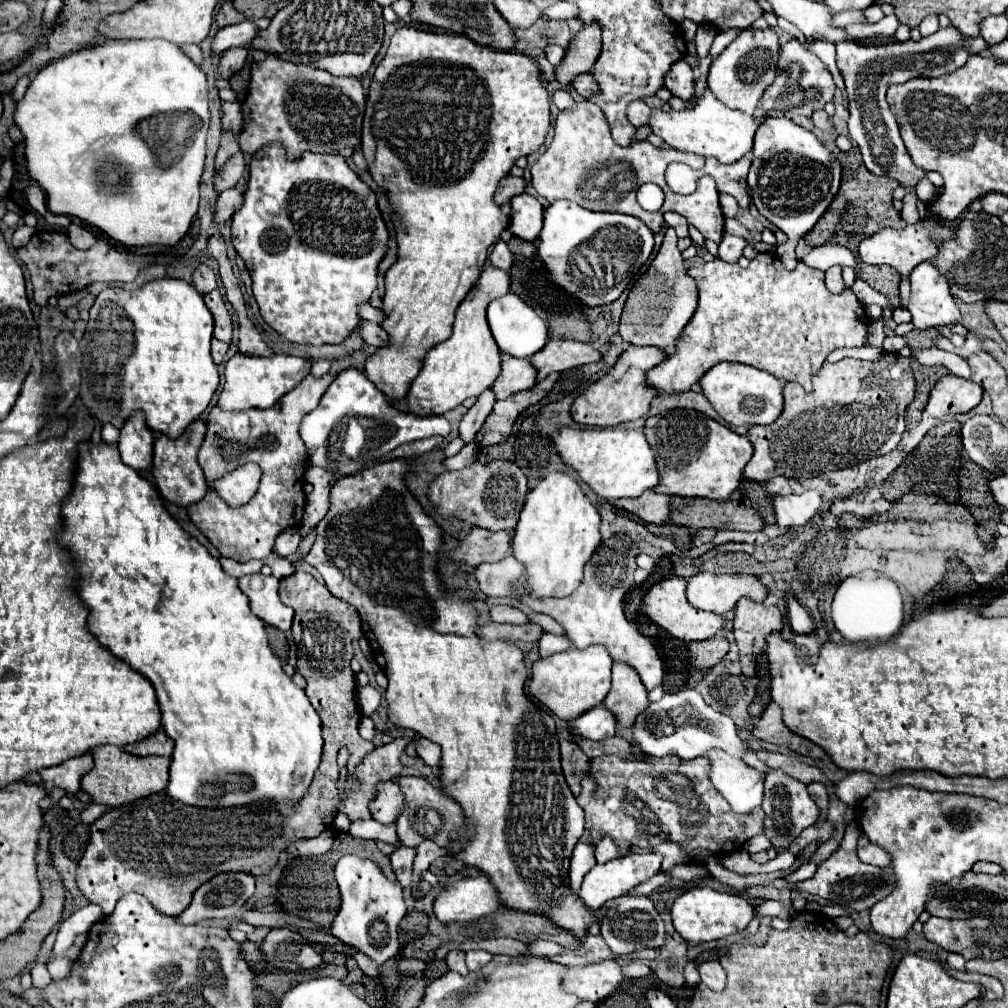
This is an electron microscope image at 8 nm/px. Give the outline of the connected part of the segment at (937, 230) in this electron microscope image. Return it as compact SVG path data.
M927 213L923 217L923 221L915 223L915 225L907 225L905 229L881 229L879 233L867 237L861 241L859 245L859 259L863 263L873 263L873 265L891 265L899 275L901 279L907 277L919 263L927 261L927 259L933 259L937 255L937 245L931 243L931 239L949 239L951 235L955 235L957 231L957 225L947 225L947 223L941 223L937 217L933 217L931 213Z

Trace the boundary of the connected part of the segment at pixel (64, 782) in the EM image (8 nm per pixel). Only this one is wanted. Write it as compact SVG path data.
M85 753L81 757L75 757L75 759L65 761L61 765L41 769L39 775L43 777L43 781L51 781L57 787L61 787L65 793L75 795L79 791L81 777L85 773L89 773L91 769L93 769L93 757L91 757L91 753Z

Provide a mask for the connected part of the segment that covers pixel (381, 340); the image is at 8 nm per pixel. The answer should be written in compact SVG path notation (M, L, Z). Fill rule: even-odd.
M361 321L361 323L357 325L355 333L359 333L359 337L361 337L367 345L373 345L373 347L387 345L387 333L385 333L377 323Z

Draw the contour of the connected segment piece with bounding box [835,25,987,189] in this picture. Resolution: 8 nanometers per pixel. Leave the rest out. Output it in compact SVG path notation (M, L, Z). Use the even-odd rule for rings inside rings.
M951 25L947 29L939 29L931 37L921 39L919 43L895 41L895 43L875 47L875 45L857 45L849 41L839 41L835 43L835 47L837 47L837 67L845 79L849 105L851 105L849 135L857 141L865 167L875 175L885 173L887 177L899 181L901 185L915 189L917 183L925 177L925 171L913 165L903 145L903 139L899 135L895 115L889 111L889 105L885 101L885 91L893 83L905 83L915 77L941 77L945 73L951 73L959 69L969 55L987 49L985 41L981 37L977 39L963 37ZM963 43L967 43L969 49L965 49Z

